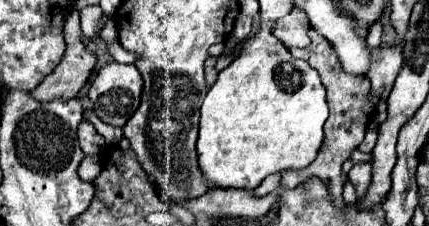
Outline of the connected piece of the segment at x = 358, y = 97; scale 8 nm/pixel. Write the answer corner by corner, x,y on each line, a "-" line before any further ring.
311,30
309,36
313,40
309,48
293,48
291,52
293,52
293,56
309,62
319,72
319,76
323,80
323,86
327,90
329,118
325,122
325,140
323,140
321,152
317,154
317,160
313,160
313,164
309,164
309,168
281,172
281,186
295,188
297,184
305,182
307,178
317,176
327,184
329,192
333,194
333,200
337,200
337,204
343,204
341,188
343,188
343,182
347,180
347,176
343,174
341,166
349,158
349,154
361,144
361,140
365,136
365,130
367,130
367,126
369,126
369,122
373,120
373,114
375,114
375,106
369,100
371,82
369,82
367,76
355,76
355,74
345,72
339,58
337,58
337,54
335,54
335,50
333,50
333,46
317,30

